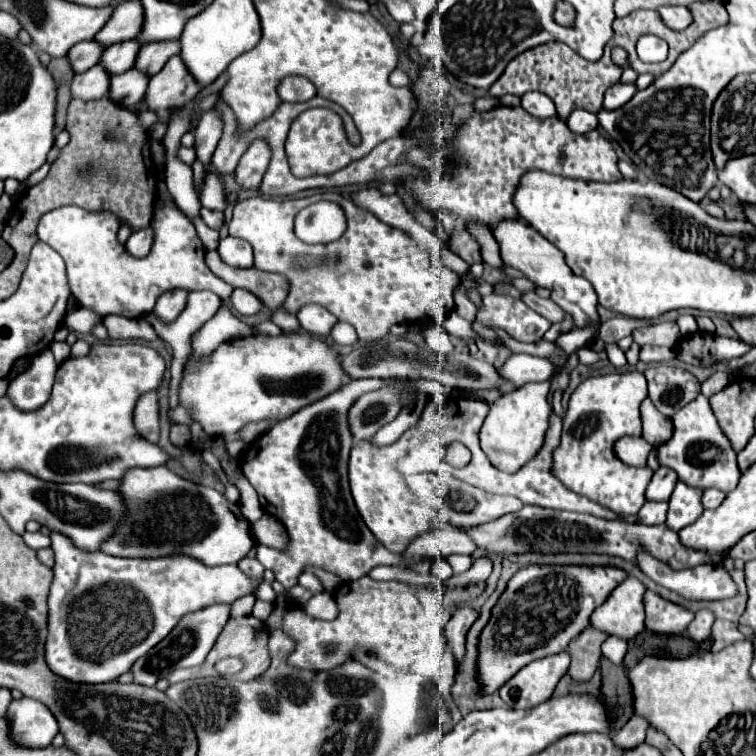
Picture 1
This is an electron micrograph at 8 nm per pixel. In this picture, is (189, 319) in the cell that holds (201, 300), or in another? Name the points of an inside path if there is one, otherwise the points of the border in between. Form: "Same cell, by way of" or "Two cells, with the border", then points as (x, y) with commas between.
Same cell, by way of (196, 310)

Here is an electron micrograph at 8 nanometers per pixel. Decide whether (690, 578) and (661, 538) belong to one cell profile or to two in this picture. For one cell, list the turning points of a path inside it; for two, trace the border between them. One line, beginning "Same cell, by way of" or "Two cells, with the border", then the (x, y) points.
Two cells, with the border (640, 556), (642, 552), (651, 554), (655, 559), (668, 564), (674, 570), (693, 568), (700, 566), (700, 564), (708, 563), (710, 560)

